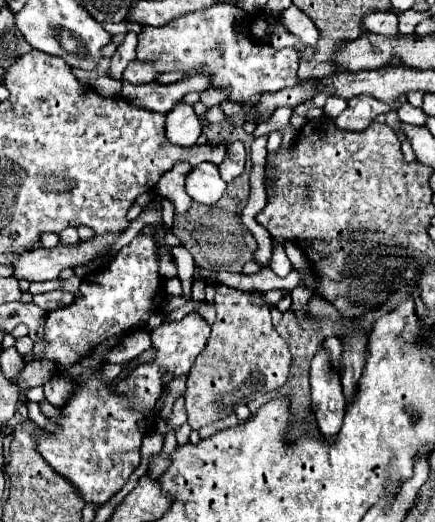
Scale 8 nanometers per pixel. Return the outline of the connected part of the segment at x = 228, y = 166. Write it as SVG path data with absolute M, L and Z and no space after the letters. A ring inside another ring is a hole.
M231 142L227 146L227 156L219 166L221 178L225 182L231 182L233 178L237 178L245 170L245 160L247 160L247 152L245 152L243 142Z

